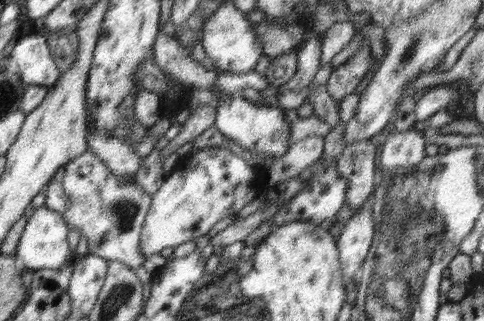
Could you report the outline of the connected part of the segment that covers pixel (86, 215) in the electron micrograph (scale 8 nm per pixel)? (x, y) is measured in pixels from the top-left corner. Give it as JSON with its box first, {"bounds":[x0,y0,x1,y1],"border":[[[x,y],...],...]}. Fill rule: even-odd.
{"bounds":[61,149,152,272],"border":[[[89,149],[63,168],[64,178],[61,184],[68,198],[66,202],[68,206],[62,212],[62,217],[69,229],[86,237],[88,254],[106,260],[121,261],[130,270],[136,272],[146,260],[146,257],[140,253],[138,245],[143,222],[152,203],[152,196],[137,187],[134,181],[120,185],[118,183],[120,176],[114,175],[109,166]]]}

